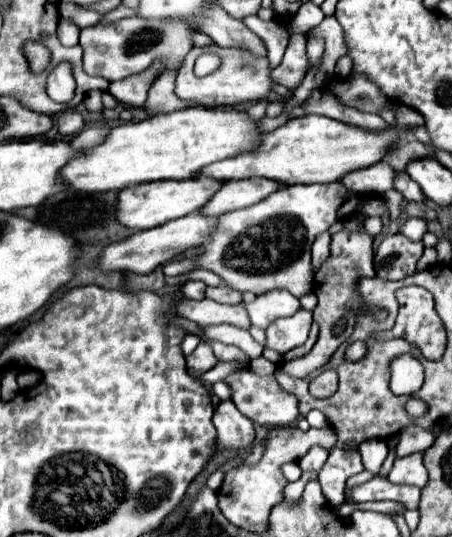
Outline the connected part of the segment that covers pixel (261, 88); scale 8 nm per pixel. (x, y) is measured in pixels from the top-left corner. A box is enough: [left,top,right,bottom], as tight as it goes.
[176,44,272,106]

